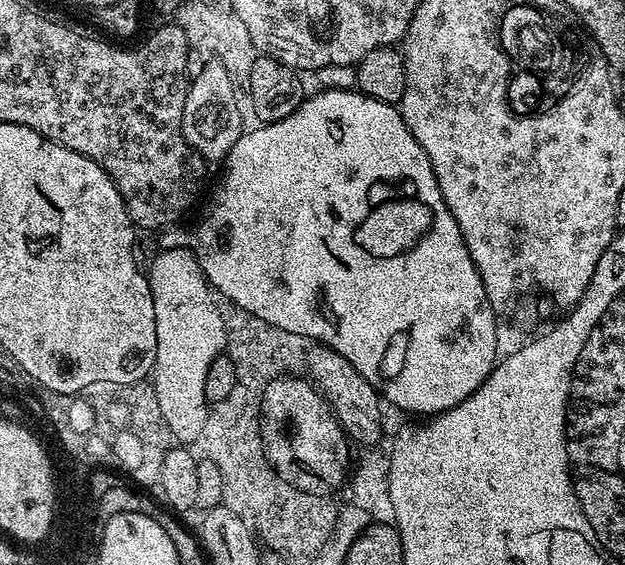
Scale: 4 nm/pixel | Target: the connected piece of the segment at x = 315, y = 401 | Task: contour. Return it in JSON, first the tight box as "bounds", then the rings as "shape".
{"bounds":[264,376,346,492],"shape":[[[280,376],[268,388],[264,400],[265,449],[271,454],[272,463],[286,479],[290,479],[290,483],[296,483],[309,492],[327,491],[342,478],[346,448],[331,412],[318,398],[322,391],[310,378],[295,378],[299,377]]]}

